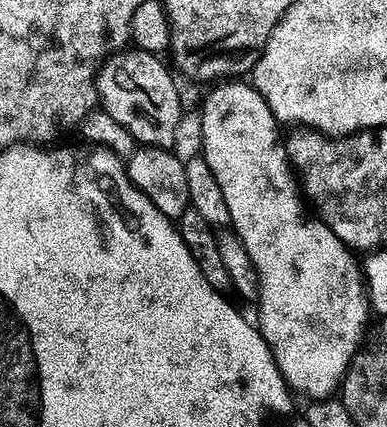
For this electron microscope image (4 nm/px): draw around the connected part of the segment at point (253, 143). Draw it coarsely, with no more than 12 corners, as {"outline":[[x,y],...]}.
{"outline":[[227,79],[201,155],[284,381],[330,398],[368,328],[356,254],[305,201],[267,100]]}

